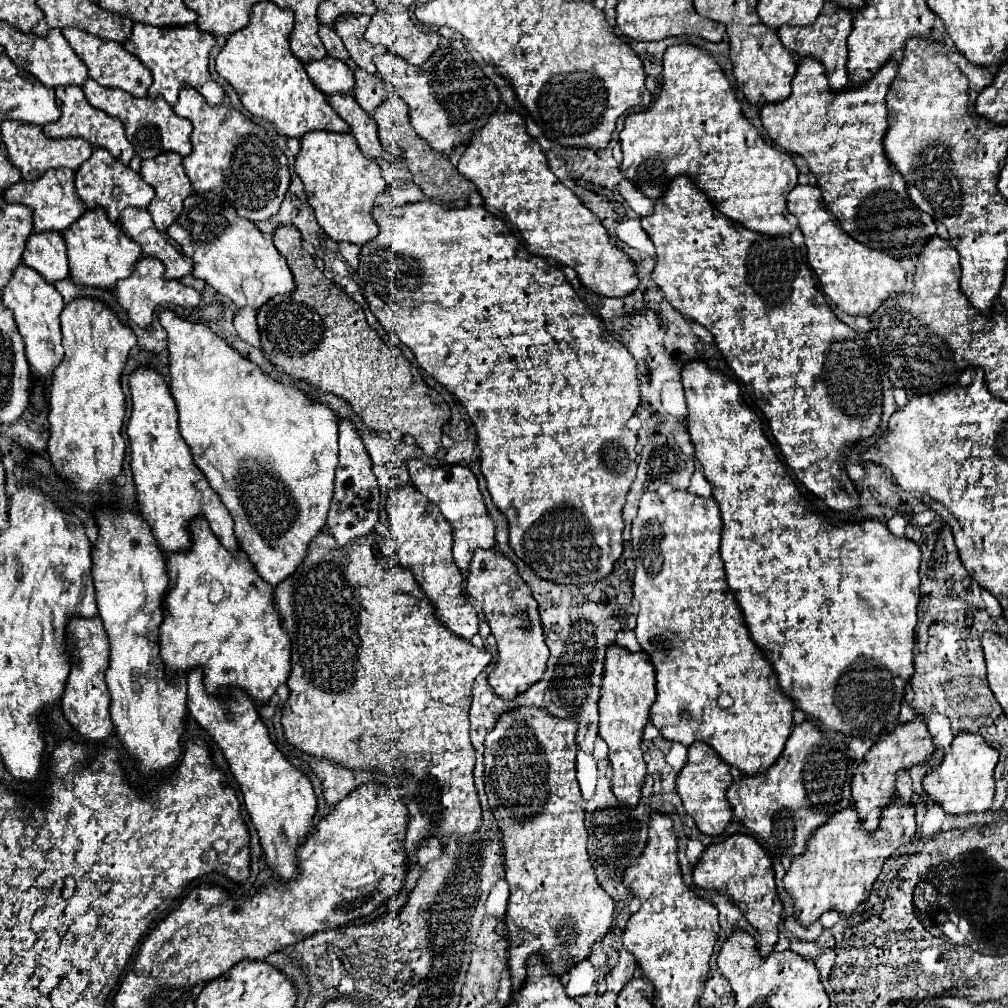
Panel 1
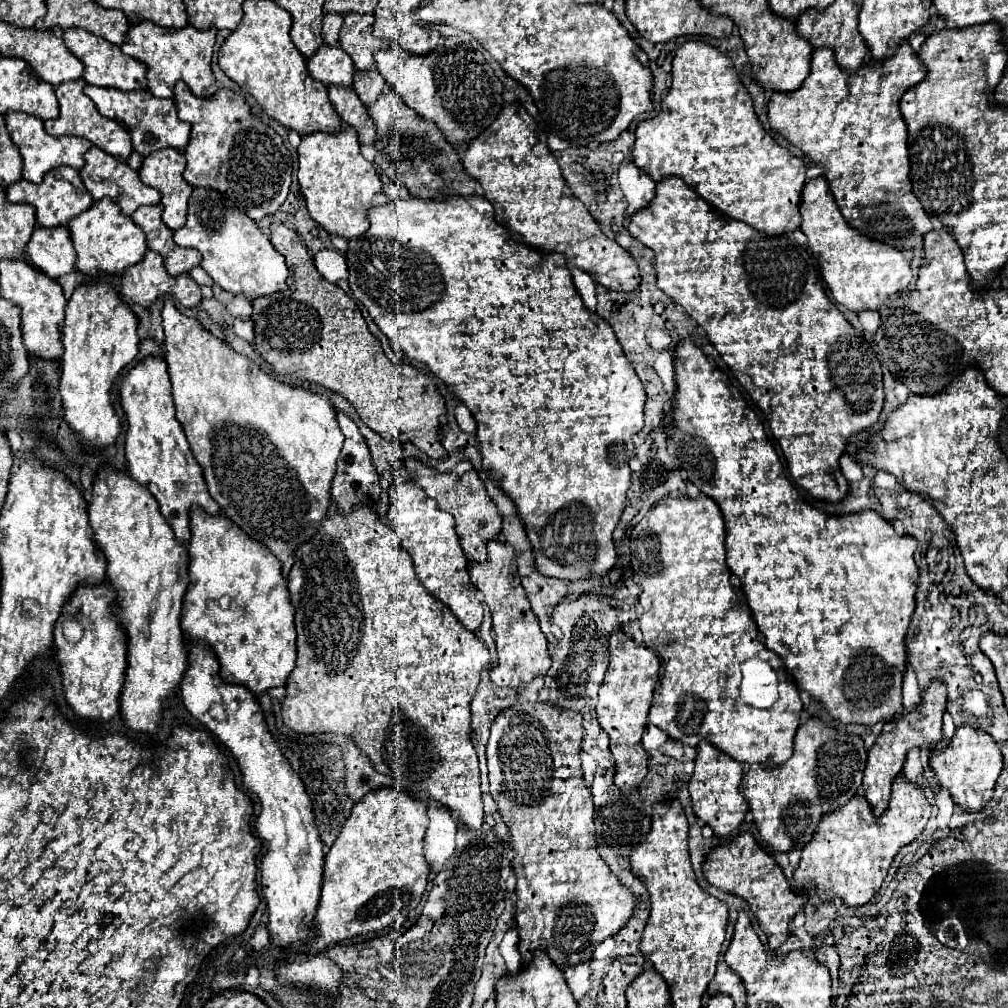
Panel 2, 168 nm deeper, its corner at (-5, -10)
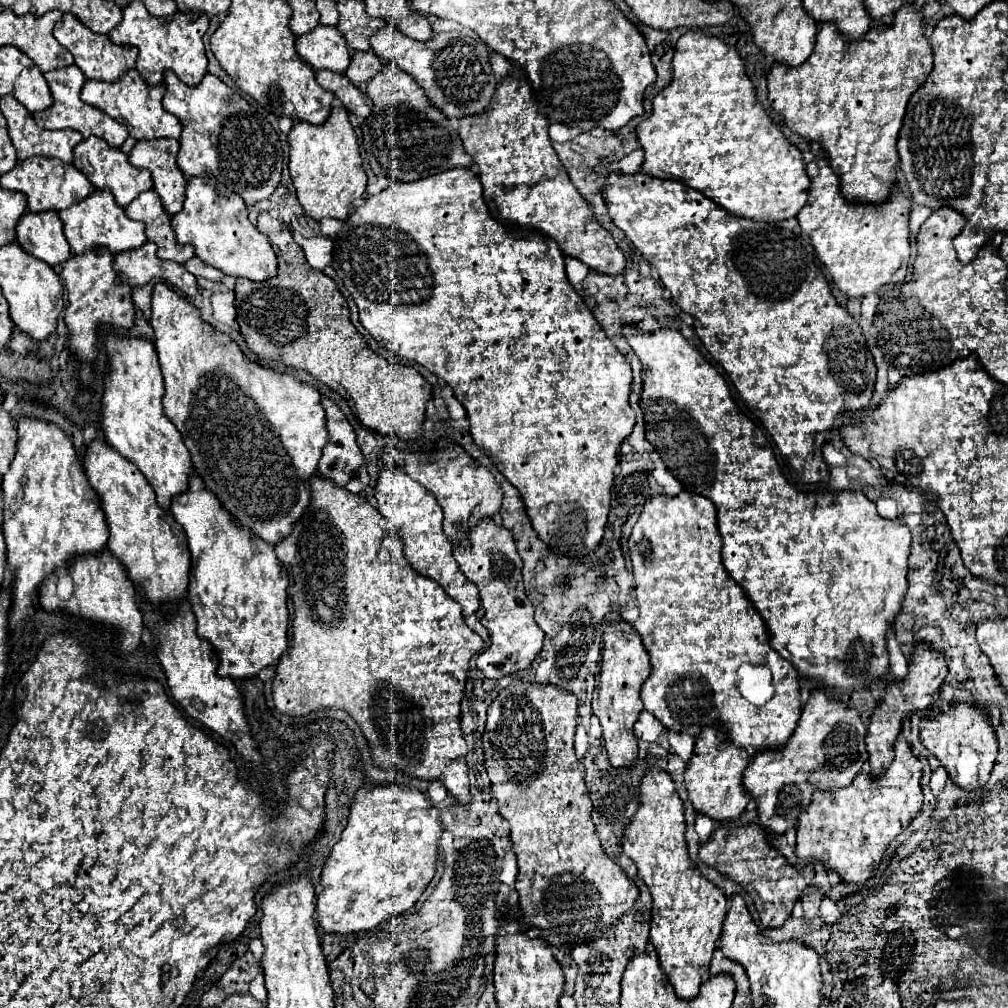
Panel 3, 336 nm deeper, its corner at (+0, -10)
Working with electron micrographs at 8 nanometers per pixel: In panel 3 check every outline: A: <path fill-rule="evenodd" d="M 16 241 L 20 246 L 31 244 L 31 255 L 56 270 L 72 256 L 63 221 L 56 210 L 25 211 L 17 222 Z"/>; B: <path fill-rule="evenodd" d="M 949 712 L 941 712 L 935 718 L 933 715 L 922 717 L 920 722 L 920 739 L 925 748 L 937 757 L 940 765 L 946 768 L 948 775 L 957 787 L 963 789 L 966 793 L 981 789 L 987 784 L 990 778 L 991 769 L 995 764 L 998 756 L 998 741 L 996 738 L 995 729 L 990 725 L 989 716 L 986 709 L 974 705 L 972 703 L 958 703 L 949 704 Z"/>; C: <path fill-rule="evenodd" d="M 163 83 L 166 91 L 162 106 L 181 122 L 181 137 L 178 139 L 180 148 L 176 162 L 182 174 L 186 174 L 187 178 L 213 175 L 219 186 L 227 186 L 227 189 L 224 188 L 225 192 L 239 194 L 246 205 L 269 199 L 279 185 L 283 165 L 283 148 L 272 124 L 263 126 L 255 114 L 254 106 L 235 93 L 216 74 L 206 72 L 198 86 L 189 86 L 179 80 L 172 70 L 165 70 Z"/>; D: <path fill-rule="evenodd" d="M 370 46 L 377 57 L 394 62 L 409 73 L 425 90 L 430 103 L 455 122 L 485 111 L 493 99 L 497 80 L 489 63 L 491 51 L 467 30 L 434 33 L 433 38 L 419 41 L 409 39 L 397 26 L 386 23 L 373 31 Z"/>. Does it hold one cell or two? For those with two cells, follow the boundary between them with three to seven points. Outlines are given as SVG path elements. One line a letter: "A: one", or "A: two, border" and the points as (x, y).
A: one
B: one
C: one
D: one

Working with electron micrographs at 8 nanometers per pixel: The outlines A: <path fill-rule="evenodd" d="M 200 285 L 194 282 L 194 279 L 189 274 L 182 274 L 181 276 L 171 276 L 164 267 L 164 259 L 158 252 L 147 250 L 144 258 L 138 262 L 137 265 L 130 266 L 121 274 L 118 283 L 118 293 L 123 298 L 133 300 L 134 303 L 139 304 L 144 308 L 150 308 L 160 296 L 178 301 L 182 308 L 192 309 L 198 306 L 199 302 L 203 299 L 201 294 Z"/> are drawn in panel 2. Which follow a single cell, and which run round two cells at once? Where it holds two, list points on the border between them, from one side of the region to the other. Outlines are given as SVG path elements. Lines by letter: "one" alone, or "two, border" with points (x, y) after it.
A: one

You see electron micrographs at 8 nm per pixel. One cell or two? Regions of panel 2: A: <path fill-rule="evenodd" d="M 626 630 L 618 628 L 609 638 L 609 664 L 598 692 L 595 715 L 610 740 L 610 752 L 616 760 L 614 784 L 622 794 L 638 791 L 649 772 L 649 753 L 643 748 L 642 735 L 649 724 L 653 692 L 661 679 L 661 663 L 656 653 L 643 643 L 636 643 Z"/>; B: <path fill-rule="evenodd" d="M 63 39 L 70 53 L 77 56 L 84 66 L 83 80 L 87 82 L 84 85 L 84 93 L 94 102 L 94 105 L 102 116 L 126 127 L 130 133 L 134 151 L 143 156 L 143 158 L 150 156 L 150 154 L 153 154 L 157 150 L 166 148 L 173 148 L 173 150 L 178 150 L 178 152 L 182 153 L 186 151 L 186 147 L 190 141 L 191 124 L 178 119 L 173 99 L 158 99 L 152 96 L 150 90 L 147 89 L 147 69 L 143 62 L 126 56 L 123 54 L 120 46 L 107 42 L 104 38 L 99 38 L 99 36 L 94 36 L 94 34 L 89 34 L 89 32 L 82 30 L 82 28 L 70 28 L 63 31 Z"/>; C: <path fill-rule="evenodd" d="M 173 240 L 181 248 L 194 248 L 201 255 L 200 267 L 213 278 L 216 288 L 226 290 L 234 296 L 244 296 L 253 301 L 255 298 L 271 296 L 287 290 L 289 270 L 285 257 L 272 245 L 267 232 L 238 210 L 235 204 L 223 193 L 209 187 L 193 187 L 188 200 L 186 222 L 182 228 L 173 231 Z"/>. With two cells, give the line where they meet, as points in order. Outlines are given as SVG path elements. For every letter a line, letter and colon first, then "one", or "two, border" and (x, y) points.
A: one
B: two, border (87, 84), (92, 83), (104, 87), (115, 87), (123, 91), (146, 89)
C: one

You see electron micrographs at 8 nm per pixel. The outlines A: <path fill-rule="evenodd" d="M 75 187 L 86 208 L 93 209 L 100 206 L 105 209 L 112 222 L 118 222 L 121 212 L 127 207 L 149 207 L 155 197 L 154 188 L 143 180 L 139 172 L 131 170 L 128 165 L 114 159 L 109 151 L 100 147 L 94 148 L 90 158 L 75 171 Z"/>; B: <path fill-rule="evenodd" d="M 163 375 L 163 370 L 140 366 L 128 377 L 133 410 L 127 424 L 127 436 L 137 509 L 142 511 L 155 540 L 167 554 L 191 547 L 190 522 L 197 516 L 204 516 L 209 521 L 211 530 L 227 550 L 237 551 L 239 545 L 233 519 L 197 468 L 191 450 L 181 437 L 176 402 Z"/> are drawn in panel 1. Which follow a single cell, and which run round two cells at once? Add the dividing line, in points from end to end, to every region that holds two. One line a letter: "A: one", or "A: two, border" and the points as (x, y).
A: one
B: one

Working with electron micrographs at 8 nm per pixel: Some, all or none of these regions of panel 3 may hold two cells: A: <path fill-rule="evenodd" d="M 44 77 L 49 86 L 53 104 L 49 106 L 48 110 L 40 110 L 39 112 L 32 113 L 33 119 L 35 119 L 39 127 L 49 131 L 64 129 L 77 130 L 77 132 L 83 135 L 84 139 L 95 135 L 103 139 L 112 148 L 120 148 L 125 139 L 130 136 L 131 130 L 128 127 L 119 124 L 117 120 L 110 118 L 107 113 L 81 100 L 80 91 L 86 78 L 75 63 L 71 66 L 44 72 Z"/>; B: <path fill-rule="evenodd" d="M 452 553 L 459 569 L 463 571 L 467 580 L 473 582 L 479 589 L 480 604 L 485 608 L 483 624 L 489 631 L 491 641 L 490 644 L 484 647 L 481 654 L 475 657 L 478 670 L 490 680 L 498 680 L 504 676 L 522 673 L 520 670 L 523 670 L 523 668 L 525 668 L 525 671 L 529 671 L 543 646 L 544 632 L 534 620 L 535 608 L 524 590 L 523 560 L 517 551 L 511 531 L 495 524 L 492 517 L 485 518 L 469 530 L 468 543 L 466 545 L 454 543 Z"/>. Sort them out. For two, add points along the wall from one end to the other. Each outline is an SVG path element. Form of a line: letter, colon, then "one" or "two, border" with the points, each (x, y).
A: one
B: one

